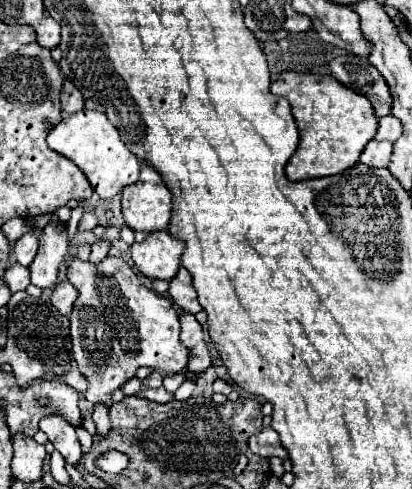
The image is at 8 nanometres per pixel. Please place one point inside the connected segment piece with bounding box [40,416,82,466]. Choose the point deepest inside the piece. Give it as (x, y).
(63, 437)

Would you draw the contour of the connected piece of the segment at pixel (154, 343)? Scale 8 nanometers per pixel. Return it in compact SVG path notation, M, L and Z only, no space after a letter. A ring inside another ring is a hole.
M106 256L98 264L74 258L66 278L78 290L70 314L70 338L78 370L88 382L86 400L110 408L114 404L112 392L134 378L140 366L162 374L186 368L188 352L180 344L180 322L172 302L144 286L122 258Z

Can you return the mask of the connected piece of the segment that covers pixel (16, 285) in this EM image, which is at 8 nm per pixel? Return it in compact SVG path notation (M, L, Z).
M19 263L14 264L5 272L4 280L8 284L12 294L18 291L25 291L26 286L30 284L28 268L24 268Z

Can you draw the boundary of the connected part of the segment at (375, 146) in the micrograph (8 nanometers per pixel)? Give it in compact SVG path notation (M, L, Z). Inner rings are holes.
M370 140L362 150L360 162L374 168L384 168L386 160L390 160L390 152L392 152L392 144L388 140L382 140L382 142Z

